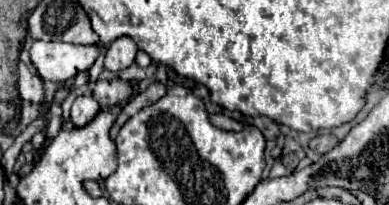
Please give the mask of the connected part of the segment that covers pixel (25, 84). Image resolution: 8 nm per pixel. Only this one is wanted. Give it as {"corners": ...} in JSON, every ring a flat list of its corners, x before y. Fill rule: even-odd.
{"corners":[[18,61,18,91,22,99,40,103,44,99,44,89,42,89,42,79,34,75,24,61]]}

